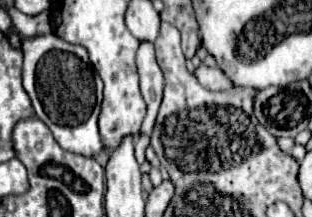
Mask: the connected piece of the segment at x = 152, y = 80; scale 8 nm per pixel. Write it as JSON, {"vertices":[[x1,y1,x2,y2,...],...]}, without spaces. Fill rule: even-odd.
{"vertices":[[143,42,137,52,137,70,141,78,141,94,147,102,147,116,141,126,139,140,135,142,135,158,137,162,145,162,145,150,151,140,151,130,157,118,157,110,163,96,163,74,155,62,155,50,151,42]]}

